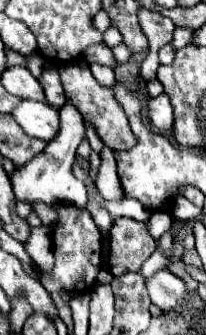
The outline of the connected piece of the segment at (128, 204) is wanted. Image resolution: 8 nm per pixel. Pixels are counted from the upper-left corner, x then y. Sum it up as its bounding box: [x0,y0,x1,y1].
[95,190,151,222]

